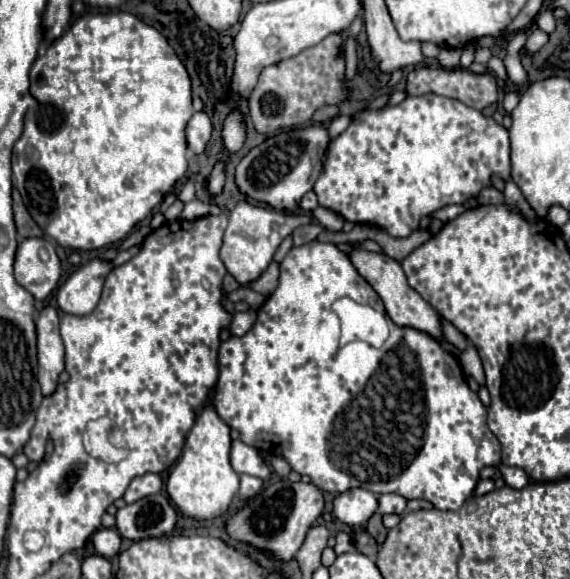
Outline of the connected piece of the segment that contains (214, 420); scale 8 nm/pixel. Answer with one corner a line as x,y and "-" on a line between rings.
205,406
197,420
195,426
191,428
185,450
177,462
177,466
171,470
167,478
167,492
173,500
173,504
187,516
193,518
215,518
223,514
233,496
239,490
239,474
233,470
231,460
231,430
229,426
219,418
213,406

